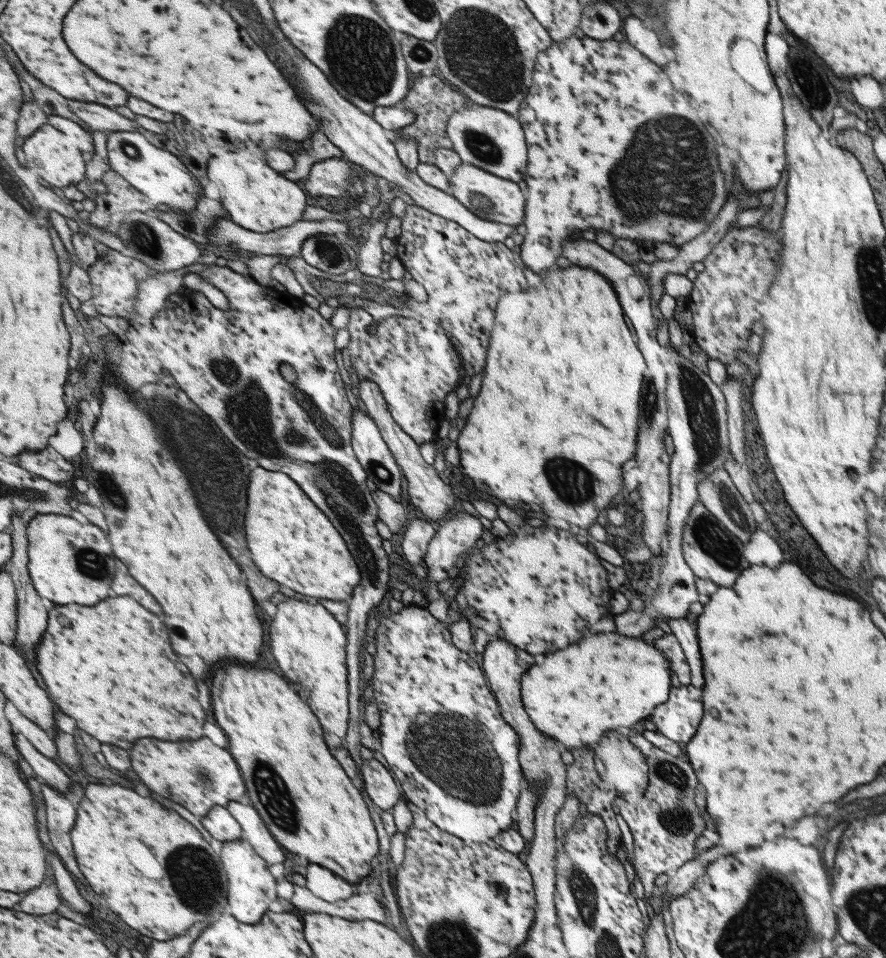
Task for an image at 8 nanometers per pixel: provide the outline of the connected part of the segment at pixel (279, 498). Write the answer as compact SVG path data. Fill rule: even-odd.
M256 468L250 486L250 548L266 576L311 597L349 602L360 584L358 564L328 514L288 474Z

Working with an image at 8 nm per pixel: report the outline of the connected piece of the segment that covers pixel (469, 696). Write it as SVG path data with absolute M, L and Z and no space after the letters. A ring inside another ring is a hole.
M411 604L402 608L401 611L398 611L397 614L392 614L388 616L388 618L382 618L379 620L380 625L378 630L376 631L376 654L372 655L374 658L374 675L371 678L371 686L373 688L374 700L375 703L378 704L378 708L380 709L381 714L381 725L379 726L380 730L380 742L381 742L381 750L382 756L384 756L384 760L386 760L386 764L388 764L388 768L394 772L394 778L396 778L396 782L400 782L401 786L404 788L403 794L404 798L410 801L412 804L415 804L418 808L421 808L426 812L427 816L434 824L437 824L438 828L444 829L445 832L453 834L454 836L461 837L462 840L466 840L466 844L496 844L496 846L501 846L496 842L496 837L498 834L503 831L509 831L512 827L512 822L516 819L515 813L517 810L517 802L519 796L521 796L521 790L526 783L524 778L524 768L522 768L522 764L520 761L520 748L521 748L521 739L518 736L516 730L512 730L512 725L508 726L504 720L502 720L502 715L500 714L501 710L498 710L498 704L496 704L496 700L494 700L494 695L490 692L490 688L488 688L488 678L484 676L485 672L482 672L482 668L478 666L479 662L474 662L474 658L471 657L467 652L462 652L462 650L458 650L452 640L450 640L450 632L448 632L448 628L442 624L442 622L438 621L430 611L428 611L424 607L417 606L416 604Z

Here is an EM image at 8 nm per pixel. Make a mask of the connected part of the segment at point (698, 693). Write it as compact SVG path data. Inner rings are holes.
M678 686L669 694L669 700L659 704L653 712L653 722L666 738L674 742L690 742L702 720L702 688Z

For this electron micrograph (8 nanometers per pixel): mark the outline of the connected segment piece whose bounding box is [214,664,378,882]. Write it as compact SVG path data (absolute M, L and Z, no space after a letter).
M234 664L234 666L222 668L222 670L218 672L218 676L214 678L214 710L216 710L216 714L218 714L220 726L228 732L228 736L230 736L230 740L232 740L232 748L230 748L230 750L234 752L234 756L238 756L238 764L242 762L242 772L246 772L246 776L248 776L250 794L252 794L250 804L254 804L260 808L259 811L264 814L264 820L268 822L268 828L270 828L271 832L274 832L274 836L276 836L286 848L290 848L292 852L296 852L296 854L300 854L300 856L306 856L306 858L310 858L312 862L322 864L322 866L334 870L336 874L344 876L344 878L350 880L350 882L361 881L364 876L372 874L370 872L370 870L372 870L372 868L370 868L370 862L372 862L372 858L378 854L378 834L376 834L376 828L374 828L374 824L372 824L370 812L368 812L368 808L366 808L366 804L364 804L364 800L362 800L360 790L354 788L353 778L348 776L349 773L347 770L344 770L344 766L340 764L340 760L330 752L330 746L328 746L328 742L326 742L326 732L324 732L324 726L322 726L318 714L316 714L316 712L312 710L312 706L292 688L292 684L290 684L284 676L280 676L278 672L274 672L274 670L258 670L258 668L246 668L246 666Z

